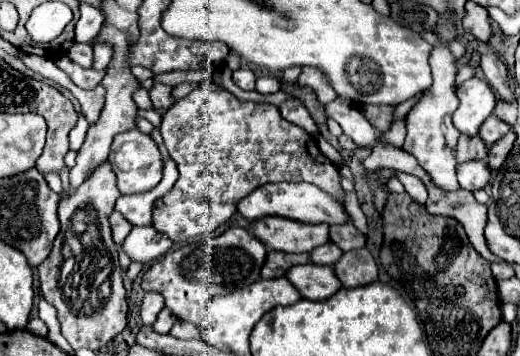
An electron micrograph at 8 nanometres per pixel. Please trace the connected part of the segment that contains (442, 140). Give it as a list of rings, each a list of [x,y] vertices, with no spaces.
[[[441,19],[437,23],[435,35],[441,39],[443,45],[433,47],[431,57],[429,57],[429,65],[431,65],[431,71],[433,71],[433,85],[427,91],[427,95],[409,111],[409,115],[407,115],[407,137],[405,137],[405,143],[403,143],[403,149],[407,153],[411,153],[419,161],[419,165],[431,175],[433,183],[437,187],[445,189],[445,191],[459,189],[457,175],[455,175],[455,165],[457,165],[455,145],[457,145],[459,131],[451,123],[451,115],[459,105],[459,99],[455,95],[455,85],[453,85],[457,67],[455,67],[455,57],[445,47],[447,41],[457,39],[455,29],[451,29],[451,27],[453,27],[453,23],[443,23]]]

